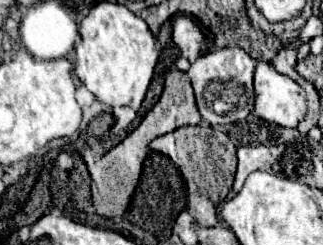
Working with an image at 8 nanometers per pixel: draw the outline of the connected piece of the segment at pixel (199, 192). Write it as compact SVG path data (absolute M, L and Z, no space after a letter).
M210 125L184 126L156 138L148 149L161 152L173 161L187 187L188 213L202 227L214 227L218 223L216 206L232 191L232 181L236 173L236 145L230 141L230 137Z

